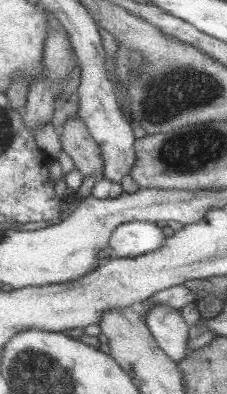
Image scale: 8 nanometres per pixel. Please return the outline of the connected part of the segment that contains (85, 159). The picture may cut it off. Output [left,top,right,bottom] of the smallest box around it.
[58,116,104,178]

